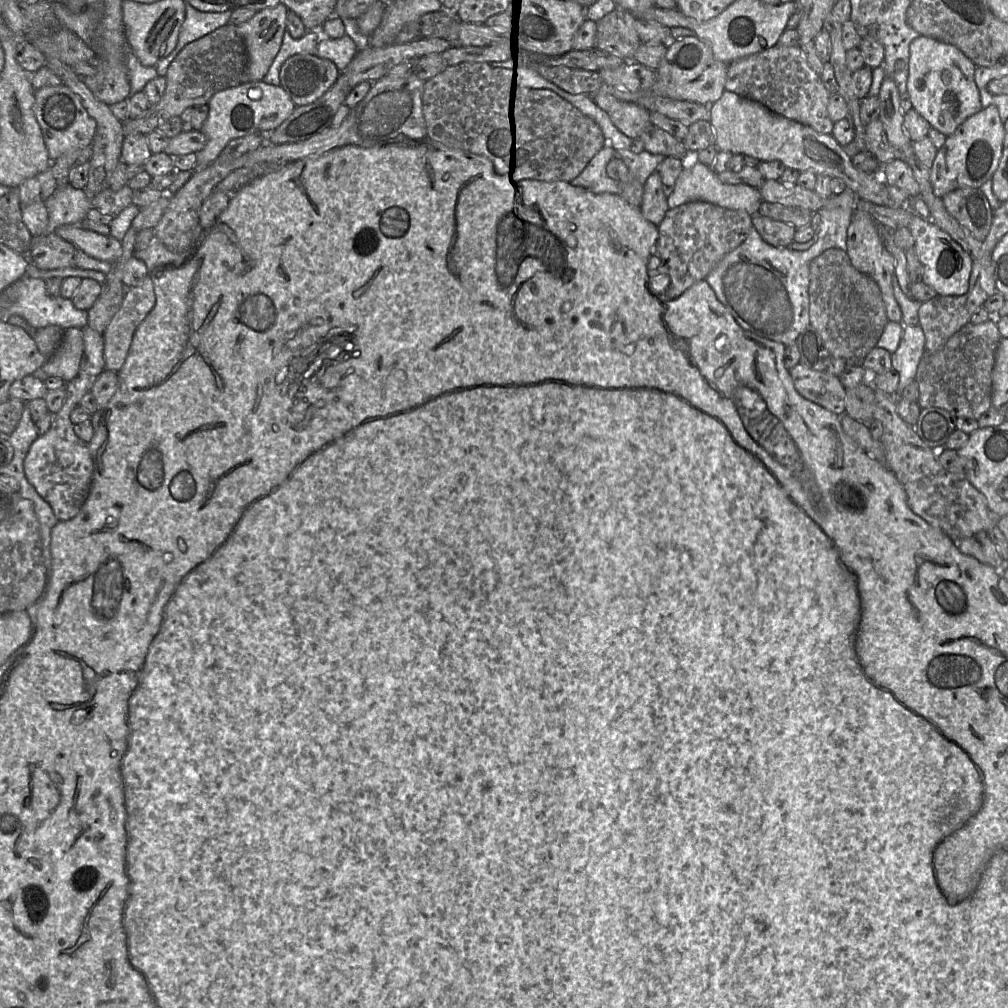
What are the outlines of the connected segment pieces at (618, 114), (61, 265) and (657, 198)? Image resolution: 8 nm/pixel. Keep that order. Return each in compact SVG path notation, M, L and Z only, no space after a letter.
M623 102L610 117L615 126L633 140L652 126L649 111L636 103Z
M56 233L43 236L30 250L32 263L40 270L64 269L75 266L78 249Z
M656 171L645 182L640 210L645 219L659 226L669 209L662 178Z

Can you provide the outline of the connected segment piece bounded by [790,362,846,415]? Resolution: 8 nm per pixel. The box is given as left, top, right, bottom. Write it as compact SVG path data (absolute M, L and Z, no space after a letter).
M799 362L790 369L796 390L806 399L839 415L845 412L846 388L827 371L817 371Z

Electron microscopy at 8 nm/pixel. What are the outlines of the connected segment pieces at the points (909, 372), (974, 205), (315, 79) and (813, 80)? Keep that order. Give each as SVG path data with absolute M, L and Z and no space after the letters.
M907 325L898 349L892 354L892 367L899 373L900 380L896 394L901 397L901 391L911 384L916 377L919 363L925 353L925 335L920 325Z
M962 188L942 197L950 216L974 238L984 243L988 237L996 208L993 208L981 189Z
M296 54L289 57L280 68L280 86L291 97L294 105L310 104L325 94L336 82L340 75L336 65L328 60L319 58L315 54Z
M777 44L729 64L726 90L760 102L772 112L795 120L823 134L832 134L834 122L828 112L831 94L808 64L802 47Z

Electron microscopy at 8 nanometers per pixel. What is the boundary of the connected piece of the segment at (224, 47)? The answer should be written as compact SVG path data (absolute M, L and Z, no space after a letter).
M226 24L205 36L188 43L168 66L165 74L167 86L163 98L140 117L123 122L124 137L131 134L148 135L166 120L180 116L189 107L207 105L211 97L222 90L247 83L248 54L243 38L237 33L237 25Z

